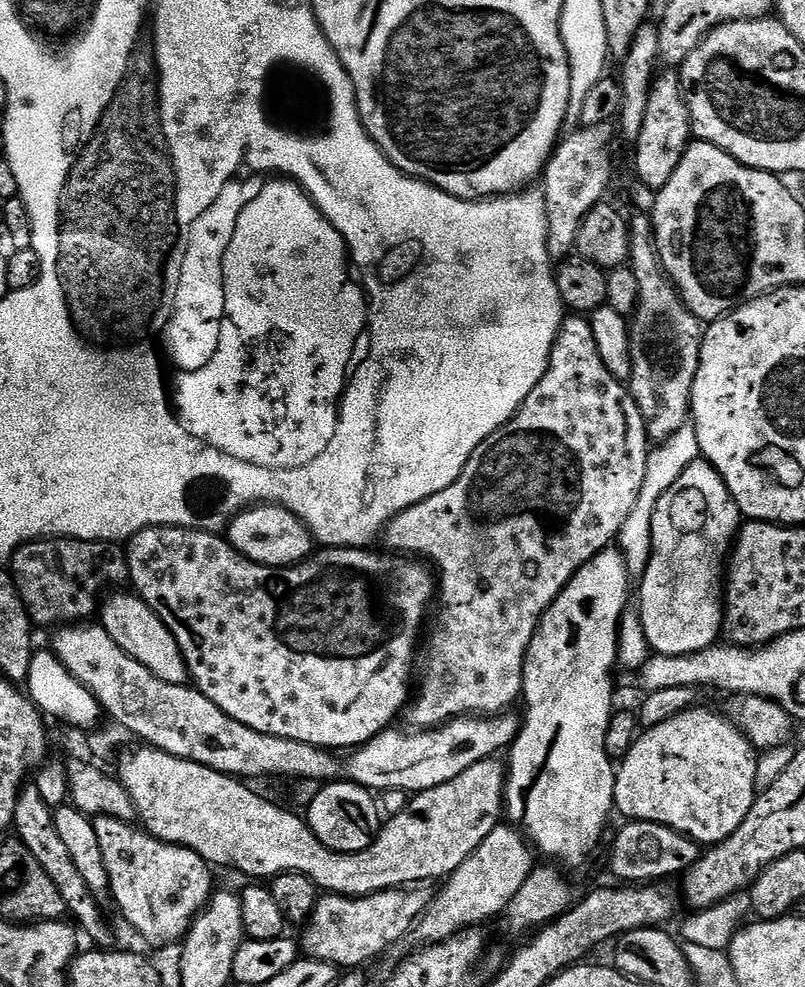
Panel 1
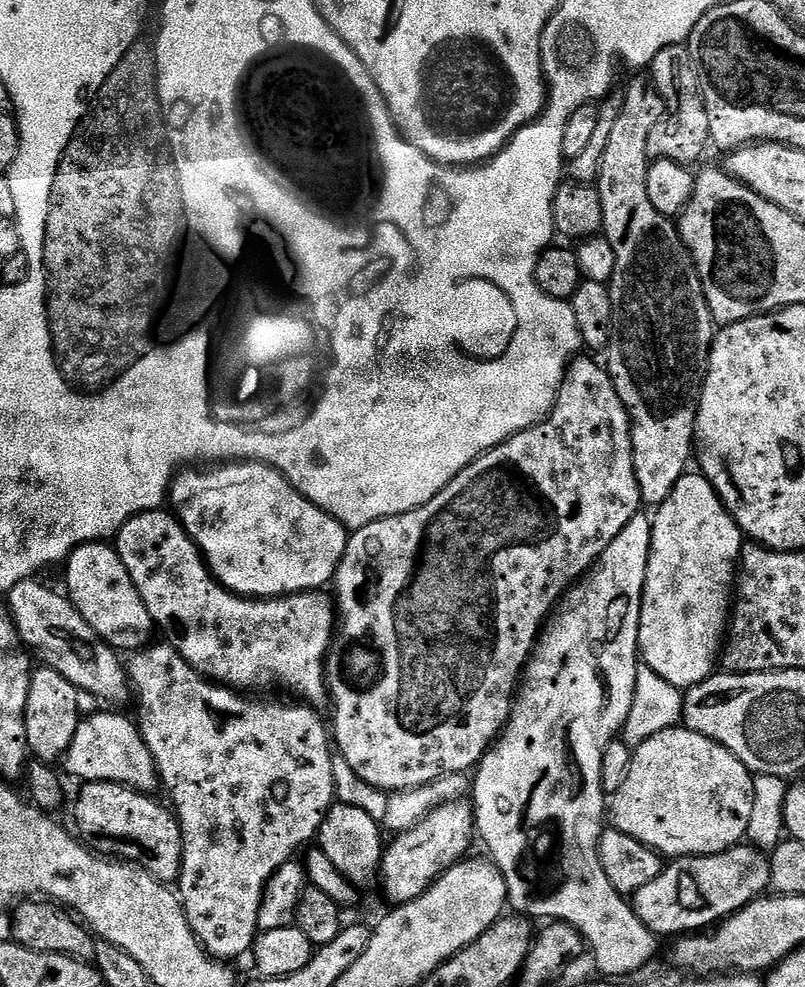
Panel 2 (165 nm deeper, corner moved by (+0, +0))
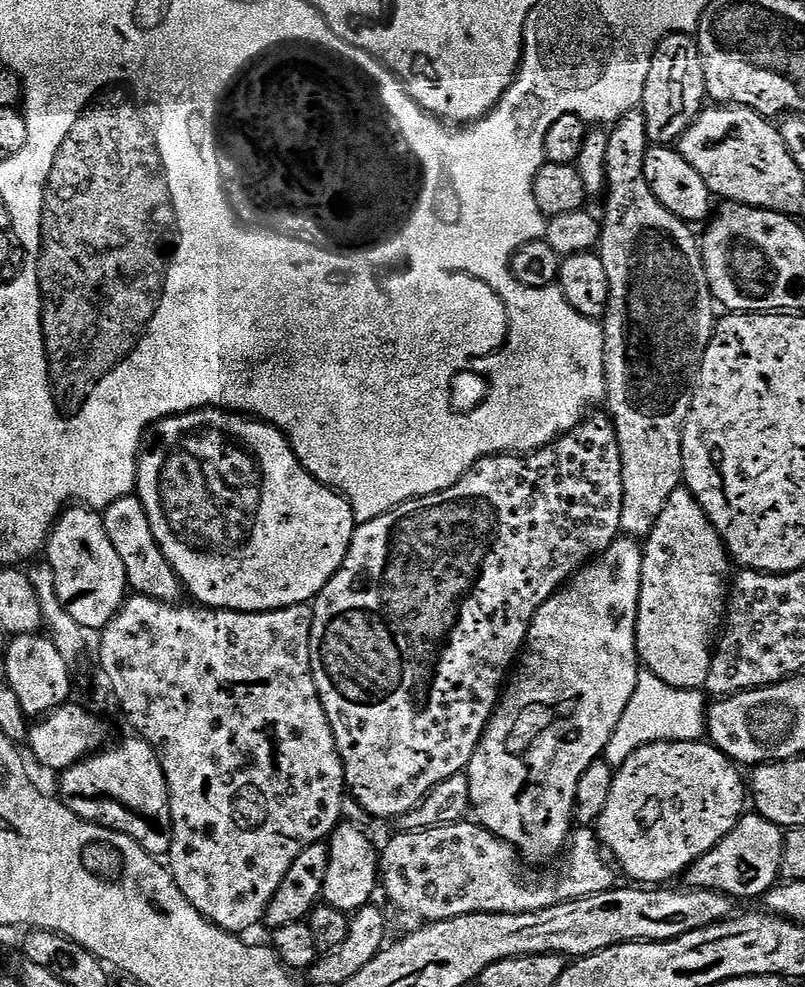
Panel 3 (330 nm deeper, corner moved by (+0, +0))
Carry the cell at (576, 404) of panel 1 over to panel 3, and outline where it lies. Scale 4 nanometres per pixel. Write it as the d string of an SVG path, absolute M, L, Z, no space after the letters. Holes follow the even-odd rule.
M585 415L569 432L537 452L529 452L525 456L484 456L461 480L454 482L454 486L429 496L419 496L417 500L408 500L378 518L363 521L352 536L350 550L342 566L311 605L312 677L332 727L340 760L344 763L344 782L350 795L377 821L395 821L413 811L436 784L467 769L488 728L488 721L502 699L502 689L509 679L510 669L517 663L528 639L528 627L534 614L585 564L607 550L612 541L621 535L622 450L611 415L592 415Z

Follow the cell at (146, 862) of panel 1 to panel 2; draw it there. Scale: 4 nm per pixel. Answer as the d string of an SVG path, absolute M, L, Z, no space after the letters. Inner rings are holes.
M94 780L81 788L84 789L76 796L75 831L97 853L137 864L161 882L172 882L179 877L180 824L167 807L164 809L158 801L152 800L156 798L149 793L138 792L124 784Z

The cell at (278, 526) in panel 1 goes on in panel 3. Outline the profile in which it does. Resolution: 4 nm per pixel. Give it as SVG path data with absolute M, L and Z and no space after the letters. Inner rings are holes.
M198 408L195 412L184 412L180 416L167 416L152 425L146 436L146 447L141 451L136 465L135 495L140 498L150 530L154 530L154 538L162 554L166 554L166 562L170 562L174 574L178 574L183 591L187 595L189 592L197 605L225 608L228 612L273 612L275 608L315 601L317 594L342 566L358 527L356 515L348 501L335 488L326 487L304 469L284 433L259 418L233 414L223 408Z

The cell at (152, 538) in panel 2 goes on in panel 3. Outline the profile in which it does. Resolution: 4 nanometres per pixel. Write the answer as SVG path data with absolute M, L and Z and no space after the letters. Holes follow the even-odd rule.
M133 494L118 498L118 502L103 509L102 519L114 550L118 550L118 558L122 558L129 589L135 595L149 596L161 600L163 604L176 604L179 596L182 596L180 579L178 574L174 574L170 562L166 562L166 554L162 554L154 538L154 530L150 530L150 522L146 518L139 496Z

